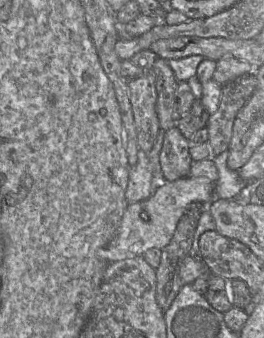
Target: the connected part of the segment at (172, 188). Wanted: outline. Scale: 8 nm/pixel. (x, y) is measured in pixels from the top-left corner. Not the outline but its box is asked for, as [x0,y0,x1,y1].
[96,176,215,263]

